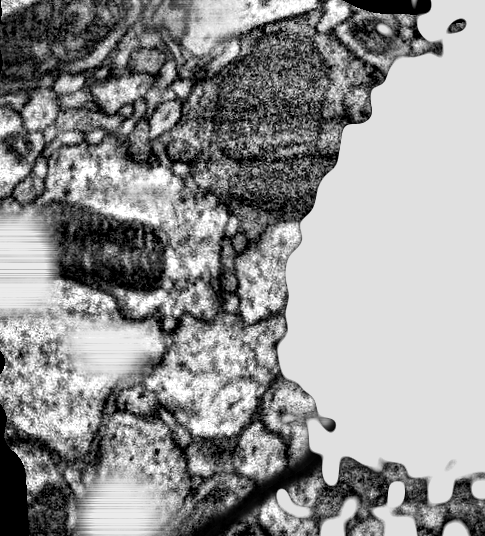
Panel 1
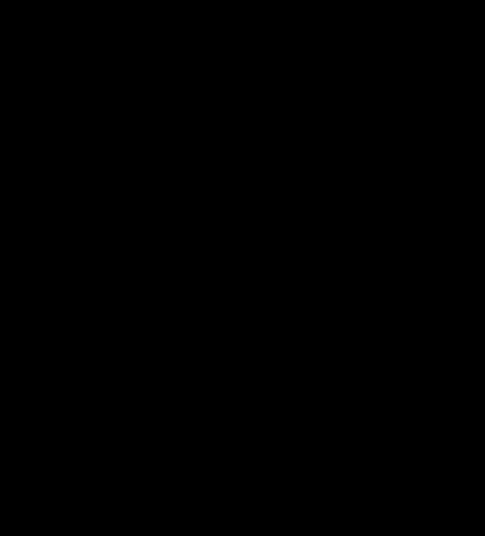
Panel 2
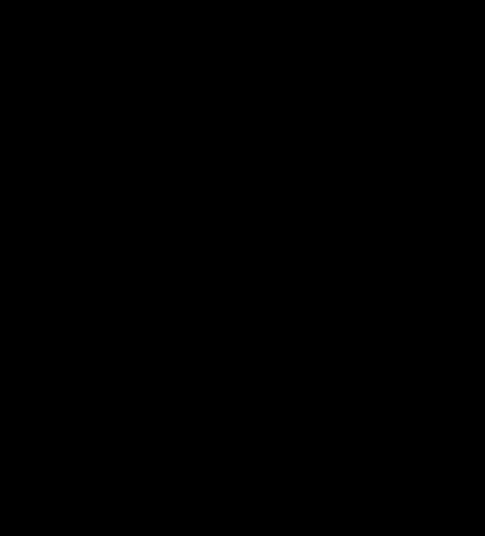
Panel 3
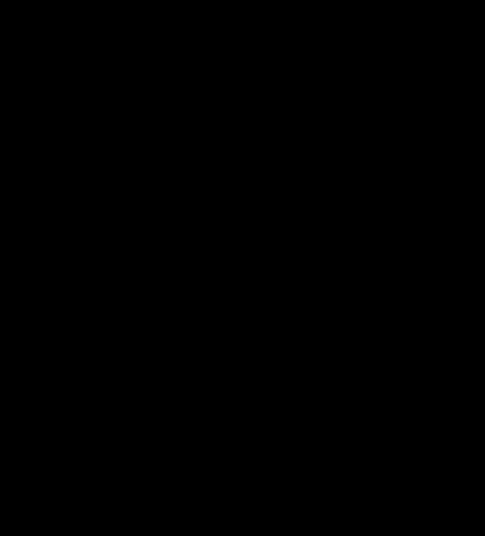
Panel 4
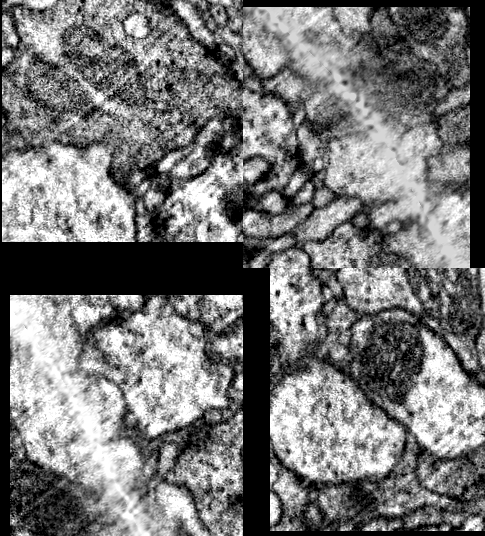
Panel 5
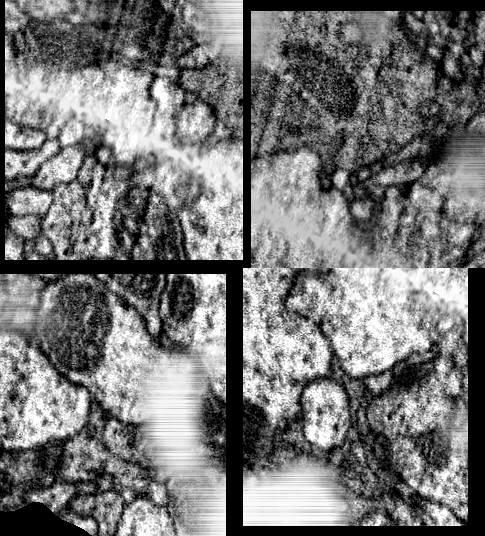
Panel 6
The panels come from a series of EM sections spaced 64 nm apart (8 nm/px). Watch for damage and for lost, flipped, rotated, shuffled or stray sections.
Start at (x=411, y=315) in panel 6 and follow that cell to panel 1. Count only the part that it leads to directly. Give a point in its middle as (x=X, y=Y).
(x=212, y=381)

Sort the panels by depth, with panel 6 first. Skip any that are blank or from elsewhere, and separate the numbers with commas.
6, 5, 1

